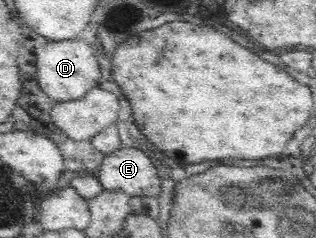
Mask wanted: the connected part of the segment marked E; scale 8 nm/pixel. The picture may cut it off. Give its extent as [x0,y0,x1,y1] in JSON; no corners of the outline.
[96,147,160,197]

